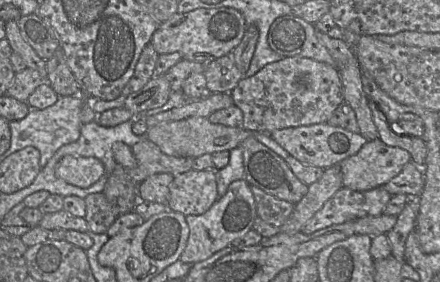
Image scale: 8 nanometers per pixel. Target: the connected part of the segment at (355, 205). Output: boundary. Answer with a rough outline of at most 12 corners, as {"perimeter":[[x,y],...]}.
{"perimeter":[[383,186],[342,187],[303,226],[332,225],[381,215],[392,195]]}

